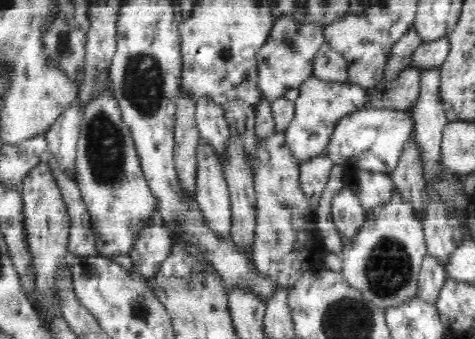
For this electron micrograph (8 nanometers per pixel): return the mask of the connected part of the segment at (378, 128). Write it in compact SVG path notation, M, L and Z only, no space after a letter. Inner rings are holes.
M364 107L339 121L337 128L333 130L327 156L334 165L340 164L344 168L351 166L357 172L382 172L390 175L413 130L415 121L410 111Z

